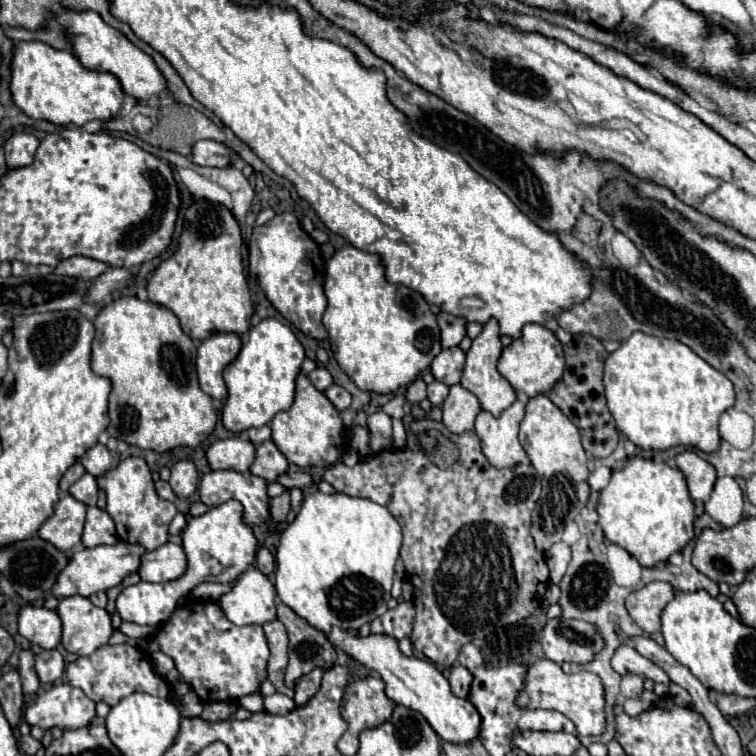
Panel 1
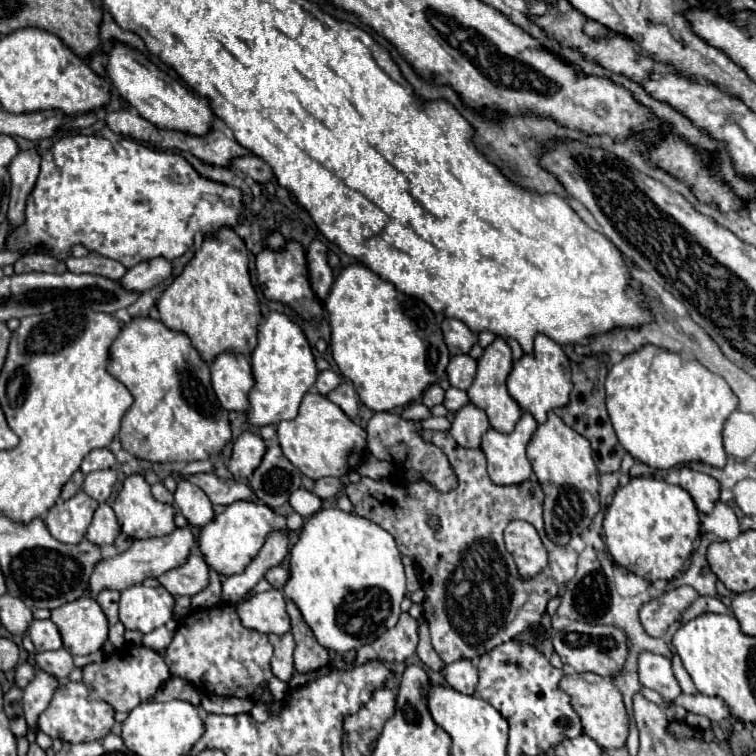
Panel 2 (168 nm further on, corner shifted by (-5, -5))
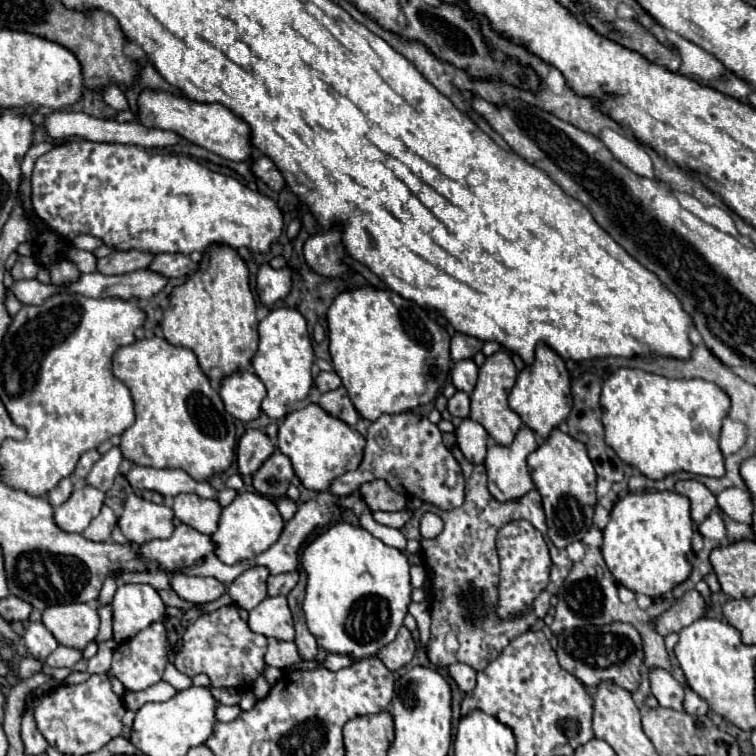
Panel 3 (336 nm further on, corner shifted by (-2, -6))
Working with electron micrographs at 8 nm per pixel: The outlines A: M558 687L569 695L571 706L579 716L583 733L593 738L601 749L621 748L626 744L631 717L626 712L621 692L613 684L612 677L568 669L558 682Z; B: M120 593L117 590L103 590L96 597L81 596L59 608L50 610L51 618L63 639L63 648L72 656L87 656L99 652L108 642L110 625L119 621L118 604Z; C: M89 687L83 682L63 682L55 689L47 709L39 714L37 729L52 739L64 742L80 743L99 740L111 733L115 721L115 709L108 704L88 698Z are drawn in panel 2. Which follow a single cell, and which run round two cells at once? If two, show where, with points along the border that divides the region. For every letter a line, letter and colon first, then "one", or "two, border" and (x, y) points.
A: one
B: two, border (94, 597), (93, 599), (102, 609), (104, 616), (110, 624)
C: one

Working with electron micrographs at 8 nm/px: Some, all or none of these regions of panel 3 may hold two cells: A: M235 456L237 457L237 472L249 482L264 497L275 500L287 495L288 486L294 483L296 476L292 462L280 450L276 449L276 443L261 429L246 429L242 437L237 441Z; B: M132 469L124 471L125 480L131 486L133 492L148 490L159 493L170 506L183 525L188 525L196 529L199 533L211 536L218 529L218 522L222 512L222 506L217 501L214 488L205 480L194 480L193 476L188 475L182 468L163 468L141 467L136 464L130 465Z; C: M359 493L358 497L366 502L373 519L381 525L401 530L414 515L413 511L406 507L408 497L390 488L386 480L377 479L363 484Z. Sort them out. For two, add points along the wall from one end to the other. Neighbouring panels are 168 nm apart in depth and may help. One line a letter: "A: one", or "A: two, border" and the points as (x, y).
A: two, border (276, 449), (262, 464), (248, 477)
B: two, border (216, 498), (203, 498), (197, 494), (182, 492), (169, 501)
C: two, border (406, 509), (402, 508), (392, 511), (377, 510), (373, 514)

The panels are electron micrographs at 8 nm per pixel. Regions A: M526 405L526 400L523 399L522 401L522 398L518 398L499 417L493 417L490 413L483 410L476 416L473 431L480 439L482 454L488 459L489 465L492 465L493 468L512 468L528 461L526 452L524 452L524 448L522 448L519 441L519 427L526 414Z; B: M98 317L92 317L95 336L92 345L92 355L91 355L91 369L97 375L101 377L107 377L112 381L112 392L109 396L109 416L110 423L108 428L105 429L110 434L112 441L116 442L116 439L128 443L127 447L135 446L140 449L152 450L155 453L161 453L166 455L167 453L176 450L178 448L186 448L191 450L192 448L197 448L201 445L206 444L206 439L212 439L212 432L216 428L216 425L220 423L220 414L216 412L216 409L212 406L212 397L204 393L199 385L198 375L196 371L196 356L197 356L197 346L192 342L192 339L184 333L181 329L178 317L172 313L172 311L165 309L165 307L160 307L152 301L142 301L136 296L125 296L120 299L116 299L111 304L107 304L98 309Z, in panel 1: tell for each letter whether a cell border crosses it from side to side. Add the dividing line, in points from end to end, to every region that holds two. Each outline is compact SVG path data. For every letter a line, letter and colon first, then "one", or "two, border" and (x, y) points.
A: one
B: one

